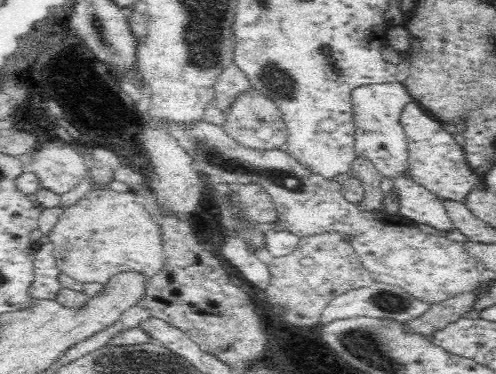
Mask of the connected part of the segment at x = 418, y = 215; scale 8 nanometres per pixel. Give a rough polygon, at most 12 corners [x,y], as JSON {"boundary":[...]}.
{"boundary":[[409,178],[397,179],[399,214],[449,229],[444,204]]}

